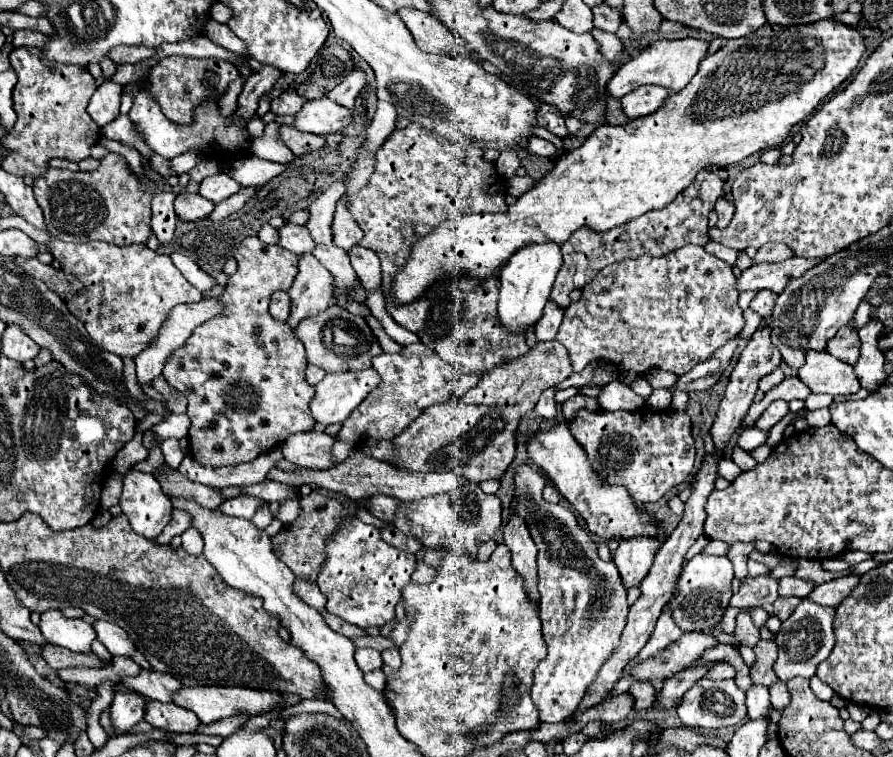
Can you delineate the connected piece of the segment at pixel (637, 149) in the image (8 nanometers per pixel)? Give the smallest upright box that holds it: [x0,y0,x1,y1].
[393,20,863,302]

